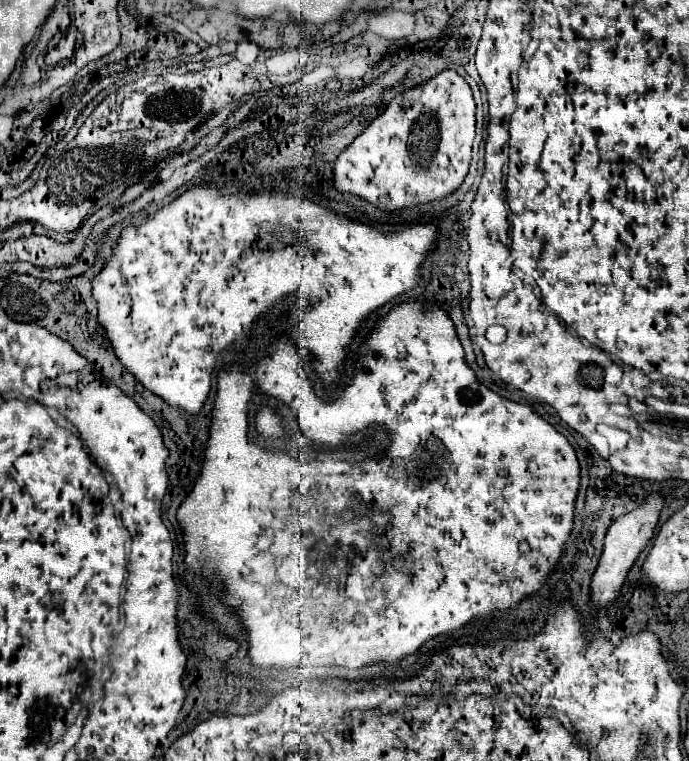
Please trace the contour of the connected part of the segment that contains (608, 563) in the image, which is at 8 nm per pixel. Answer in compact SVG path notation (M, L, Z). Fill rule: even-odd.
M651 495L643 503L643 507L637 507L633 513L627 513L611 523L607 537L605 537L605 551L603 551L601 561L599 561L599 565L593 573L593 579L591 579L591 607L595 607L595 611L601 607L607 607L609 603L613 603L619 597L629 569L633 567L639 553L647 547L649 539L655 533L655 525L657 525L661 507L663 507L663 497Z

